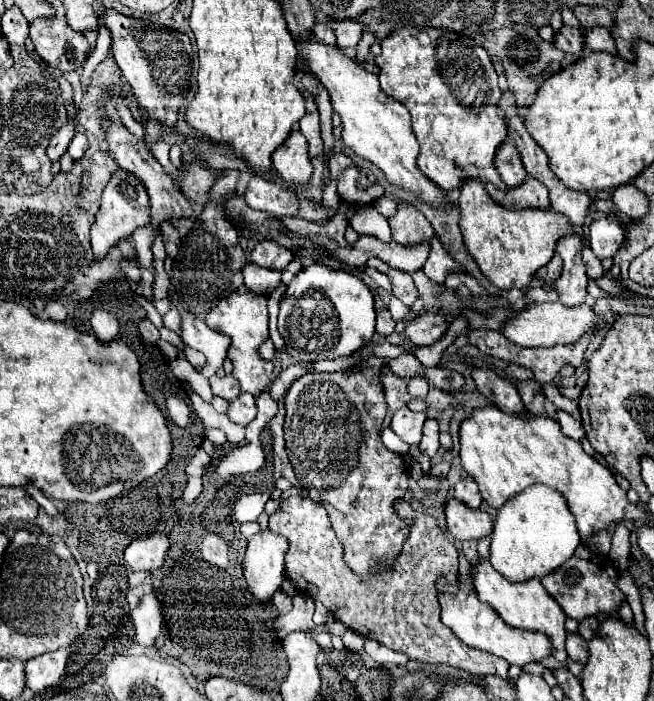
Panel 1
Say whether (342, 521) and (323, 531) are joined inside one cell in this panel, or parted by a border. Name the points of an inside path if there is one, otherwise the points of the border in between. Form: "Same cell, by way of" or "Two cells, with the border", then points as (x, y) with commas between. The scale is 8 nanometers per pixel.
Two cells, with the border (307, 495), (309, 495), (313, 502), (318, 502), (325, 507), (333, 525), (333, 530), (343, 545), (345, 562), (358, 575)

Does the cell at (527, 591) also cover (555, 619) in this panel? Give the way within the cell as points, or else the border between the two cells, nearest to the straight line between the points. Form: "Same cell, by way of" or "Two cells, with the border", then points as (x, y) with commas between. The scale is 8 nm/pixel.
Same cell, by way of (549, 625)

